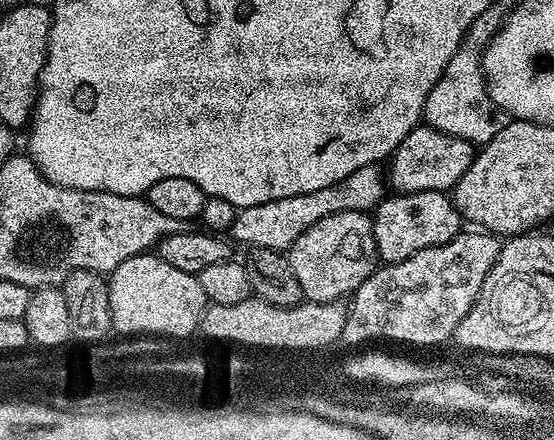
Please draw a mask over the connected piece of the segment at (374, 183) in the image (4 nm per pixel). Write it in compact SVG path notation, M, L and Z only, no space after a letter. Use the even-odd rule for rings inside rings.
M377 165L359 167L359 171L351 171L347 179L335 183L331 187L323 187L323 191L311 191L307 195L291 195L283 199L271 199L271 203L255 203L255 207L237 210L237 218L231 230L231 237L238 246L255 249L276 249L287 251L319 219L327 219L327 215L335 215L343 211L359 211L369 213L386 196L387 177L380 173Z

